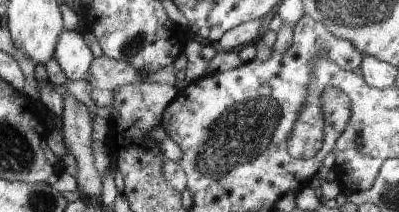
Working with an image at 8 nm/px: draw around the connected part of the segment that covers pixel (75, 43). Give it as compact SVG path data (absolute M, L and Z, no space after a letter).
M63 31L54 55L70 82L88 79L95 58L83 40L82 31Z

